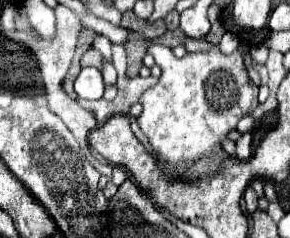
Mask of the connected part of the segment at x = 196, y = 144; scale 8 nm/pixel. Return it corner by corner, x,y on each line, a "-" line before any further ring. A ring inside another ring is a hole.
153,42
147,46
147,52
155,56
163,74
157,86
141,96
139,102
143,104
143,114
137,122
147,134
157,160
165,164
169,172
185,174
193,162
221,154
221,140
235,128
237,120
247,114
241,104
241,90
245,84
253,86
253,82
243,64
245,54
239,48
233,54
223,54
213,46
207,52
175,58
169,48

